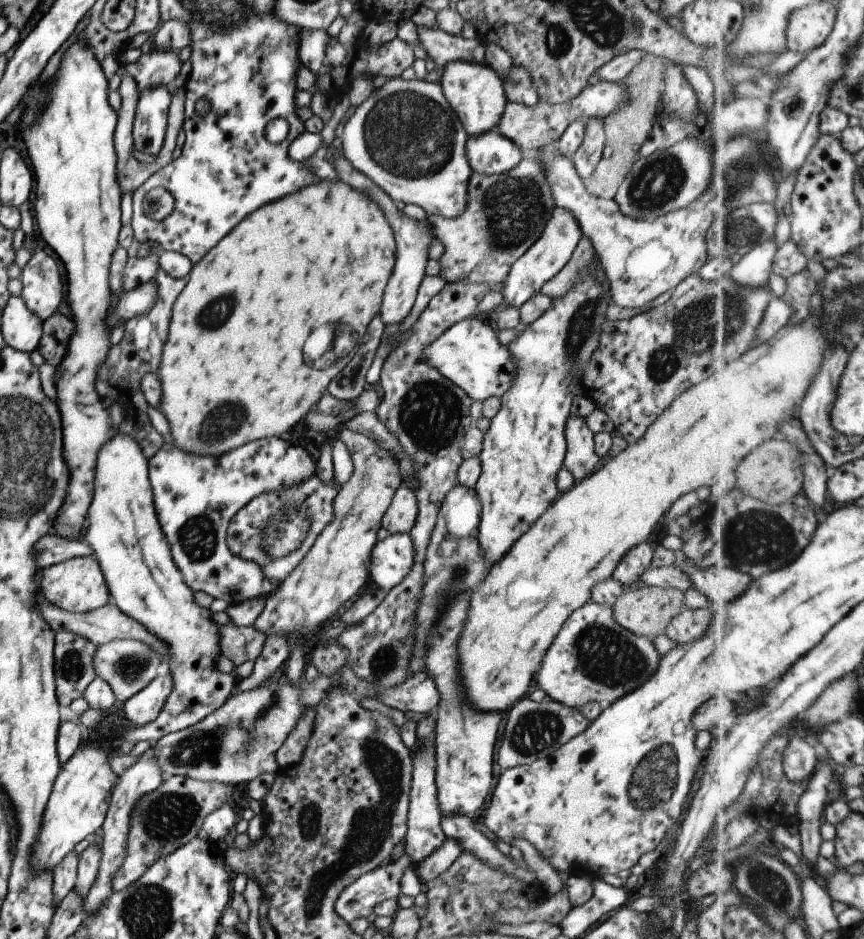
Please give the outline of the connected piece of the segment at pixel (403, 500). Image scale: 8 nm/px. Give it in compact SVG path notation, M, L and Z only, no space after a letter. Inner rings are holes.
M403 484L394 494L394 500L392 500L392 504L390 504L384 518L382 518L381 527L388 530L390 535L409 534L417 516L418 503L416 494L410 490L410 487Z

